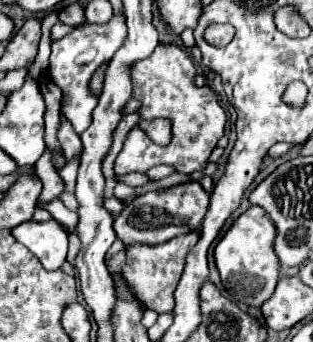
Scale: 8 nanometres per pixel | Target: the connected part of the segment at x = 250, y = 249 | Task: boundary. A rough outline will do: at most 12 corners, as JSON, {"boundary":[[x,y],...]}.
{"boundary":[[258,206],[214,250],[226,292],[250,306],[278,280],[274,224]]}

